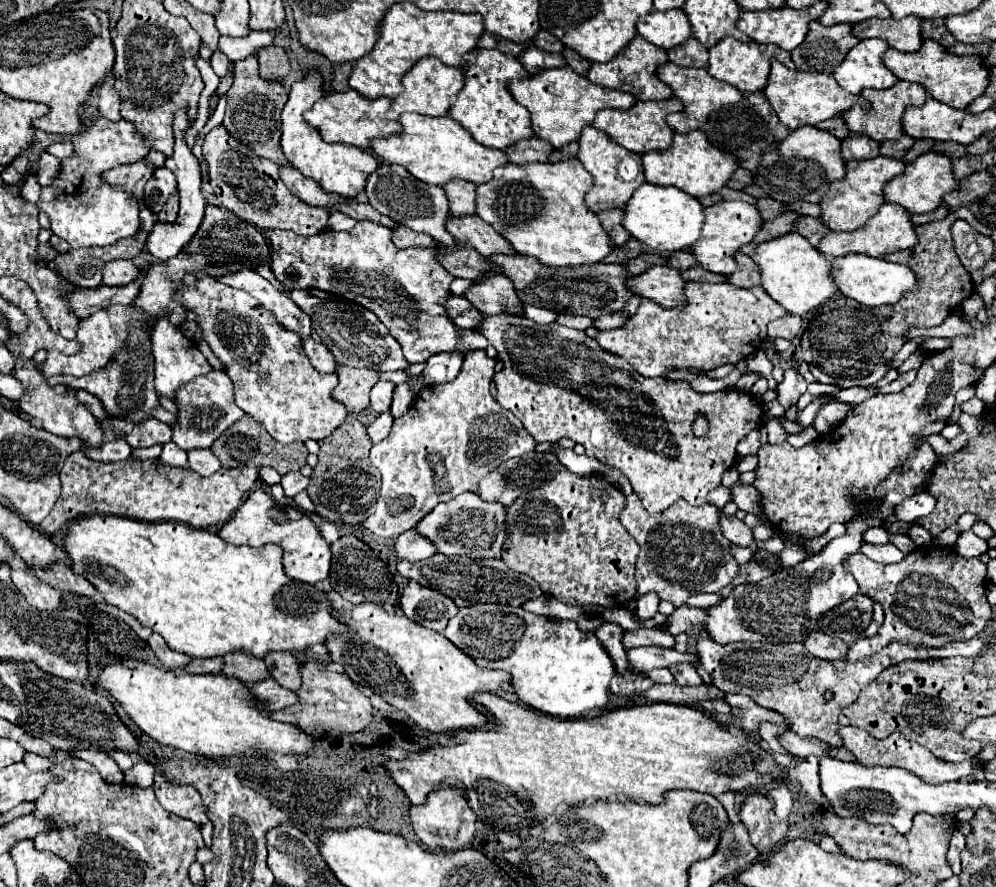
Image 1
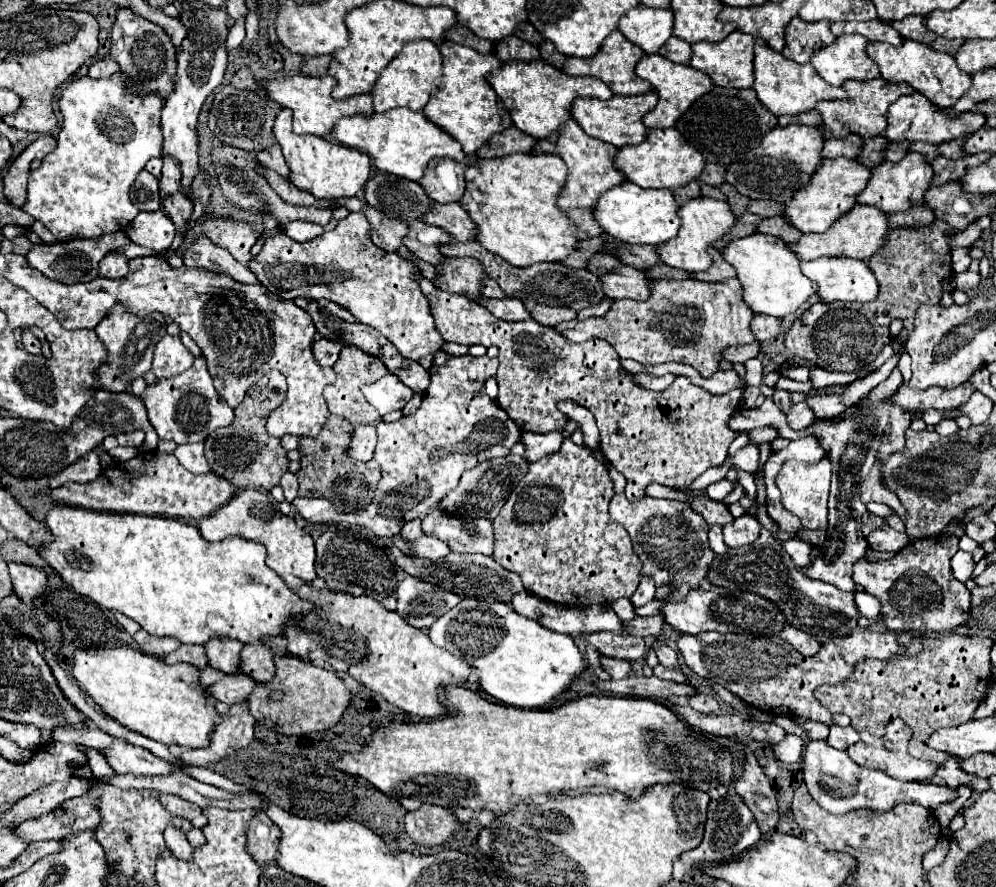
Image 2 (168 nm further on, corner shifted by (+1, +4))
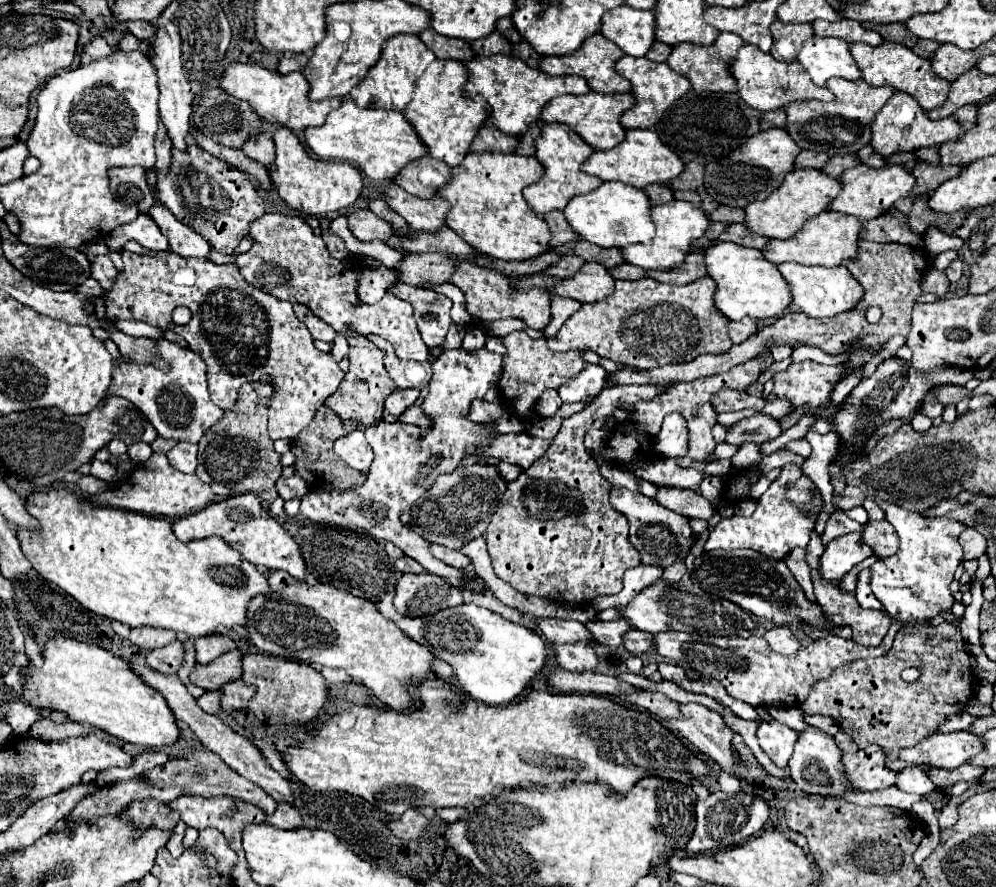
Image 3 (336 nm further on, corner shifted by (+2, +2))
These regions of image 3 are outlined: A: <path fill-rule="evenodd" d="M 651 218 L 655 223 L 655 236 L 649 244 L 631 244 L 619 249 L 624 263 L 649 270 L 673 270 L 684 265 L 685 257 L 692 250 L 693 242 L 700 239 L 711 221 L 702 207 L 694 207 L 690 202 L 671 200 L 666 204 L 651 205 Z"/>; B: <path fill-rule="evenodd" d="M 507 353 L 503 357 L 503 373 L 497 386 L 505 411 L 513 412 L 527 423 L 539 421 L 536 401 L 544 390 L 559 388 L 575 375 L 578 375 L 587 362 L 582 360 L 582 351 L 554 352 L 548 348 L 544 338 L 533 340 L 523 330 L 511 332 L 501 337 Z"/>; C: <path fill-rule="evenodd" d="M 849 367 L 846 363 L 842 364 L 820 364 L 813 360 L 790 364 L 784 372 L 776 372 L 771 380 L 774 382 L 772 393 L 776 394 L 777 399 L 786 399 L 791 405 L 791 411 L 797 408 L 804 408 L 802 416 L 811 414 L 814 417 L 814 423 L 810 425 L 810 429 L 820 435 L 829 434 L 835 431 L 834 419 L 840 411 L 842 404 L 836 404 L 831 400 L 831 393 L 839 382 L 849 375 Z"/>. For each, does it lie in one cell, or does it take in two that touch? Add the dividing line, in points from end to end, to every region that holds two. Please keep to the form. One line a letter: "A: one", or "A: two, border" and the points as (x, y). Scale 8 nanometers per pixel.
A: one
B: one
C: one

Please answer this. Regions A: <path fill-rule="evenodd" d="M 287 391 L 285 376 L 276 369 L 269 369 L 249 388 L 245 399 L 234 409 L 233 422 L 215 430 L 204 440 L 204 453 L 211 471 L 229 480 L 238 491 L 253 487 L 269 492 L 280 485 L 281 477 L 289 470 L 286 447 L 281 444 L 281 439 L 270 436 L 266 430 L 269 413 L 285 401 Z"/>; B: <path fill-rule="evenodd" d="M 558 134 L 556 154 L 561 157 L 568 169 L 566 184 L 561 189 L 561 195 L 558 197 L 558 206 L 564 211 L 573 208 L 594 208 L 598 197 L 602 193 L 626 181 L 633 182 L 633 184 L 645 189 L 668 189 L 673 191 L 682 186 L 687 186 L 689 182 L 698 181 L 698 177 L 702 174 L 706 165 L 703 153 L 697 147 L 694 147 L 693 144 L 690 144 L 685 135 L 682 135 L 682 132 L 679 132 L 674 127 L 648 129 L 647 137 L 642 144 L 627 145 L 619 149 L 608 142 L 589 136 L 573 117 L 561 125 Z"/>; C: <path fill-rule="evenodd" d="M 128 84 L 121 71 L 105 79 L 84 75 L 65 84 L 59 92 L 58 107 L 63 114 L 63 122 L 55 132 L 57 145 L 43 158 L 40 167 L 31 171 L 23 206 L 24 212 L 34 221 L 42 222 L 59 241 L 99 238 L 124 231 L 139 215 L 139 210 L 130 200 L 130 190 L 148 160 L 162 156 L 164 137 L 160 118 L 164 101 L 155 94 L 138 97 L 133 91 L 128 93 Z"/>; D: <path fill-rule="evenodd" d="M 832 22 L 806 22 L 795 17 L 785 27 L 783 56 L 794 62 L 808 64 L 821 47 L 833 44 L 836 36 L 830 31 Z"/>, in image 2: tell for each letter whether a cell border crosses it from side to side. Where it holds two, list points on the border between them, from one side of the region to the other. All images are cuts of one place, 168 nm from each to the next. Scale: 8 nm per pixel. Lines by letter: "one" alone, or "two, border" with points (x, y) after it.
A: one
B: two, border (618, 149), (613, 162), (627, 180)
C: one
D: one

